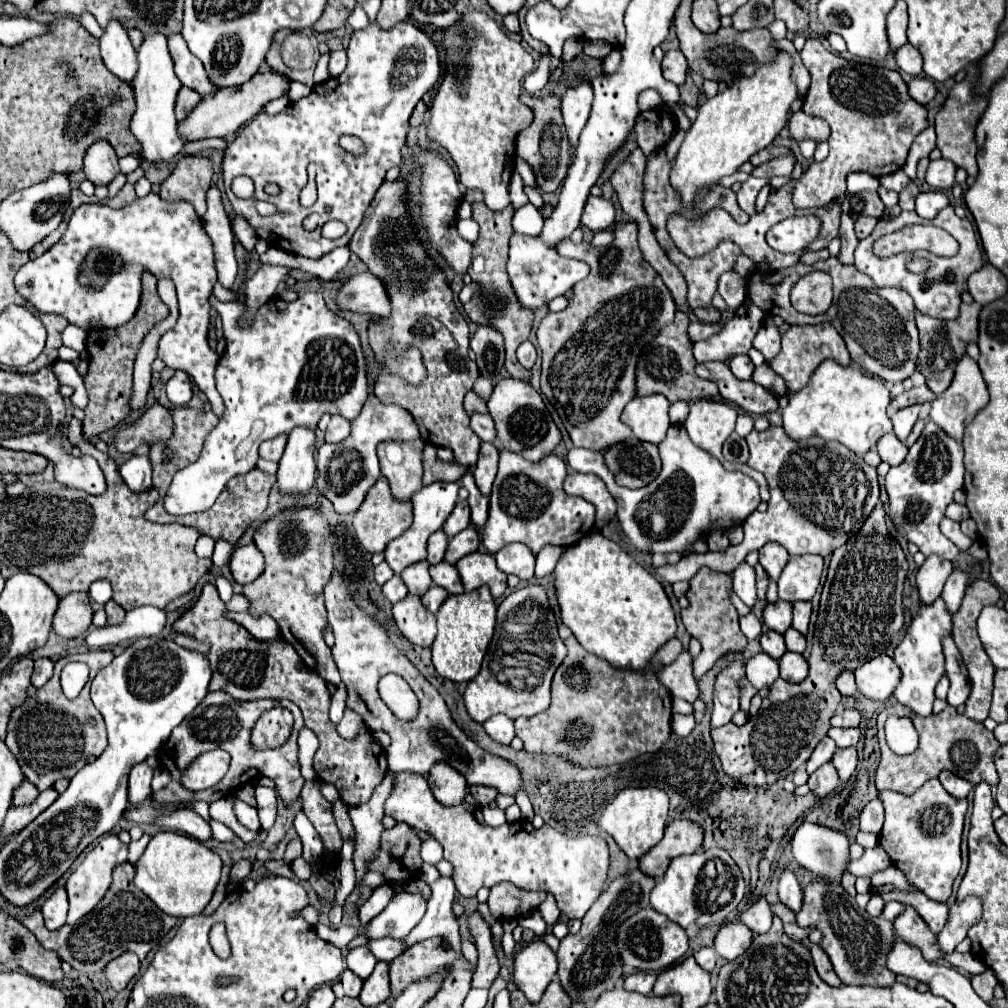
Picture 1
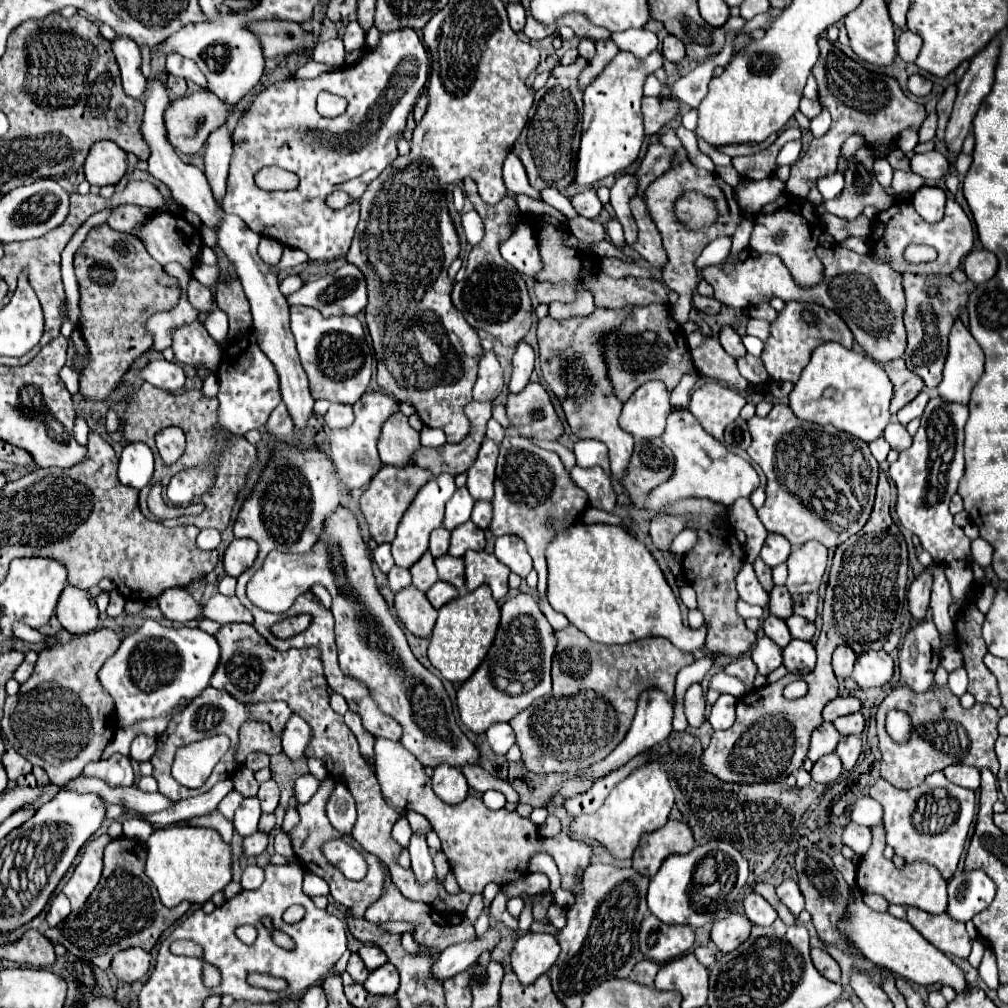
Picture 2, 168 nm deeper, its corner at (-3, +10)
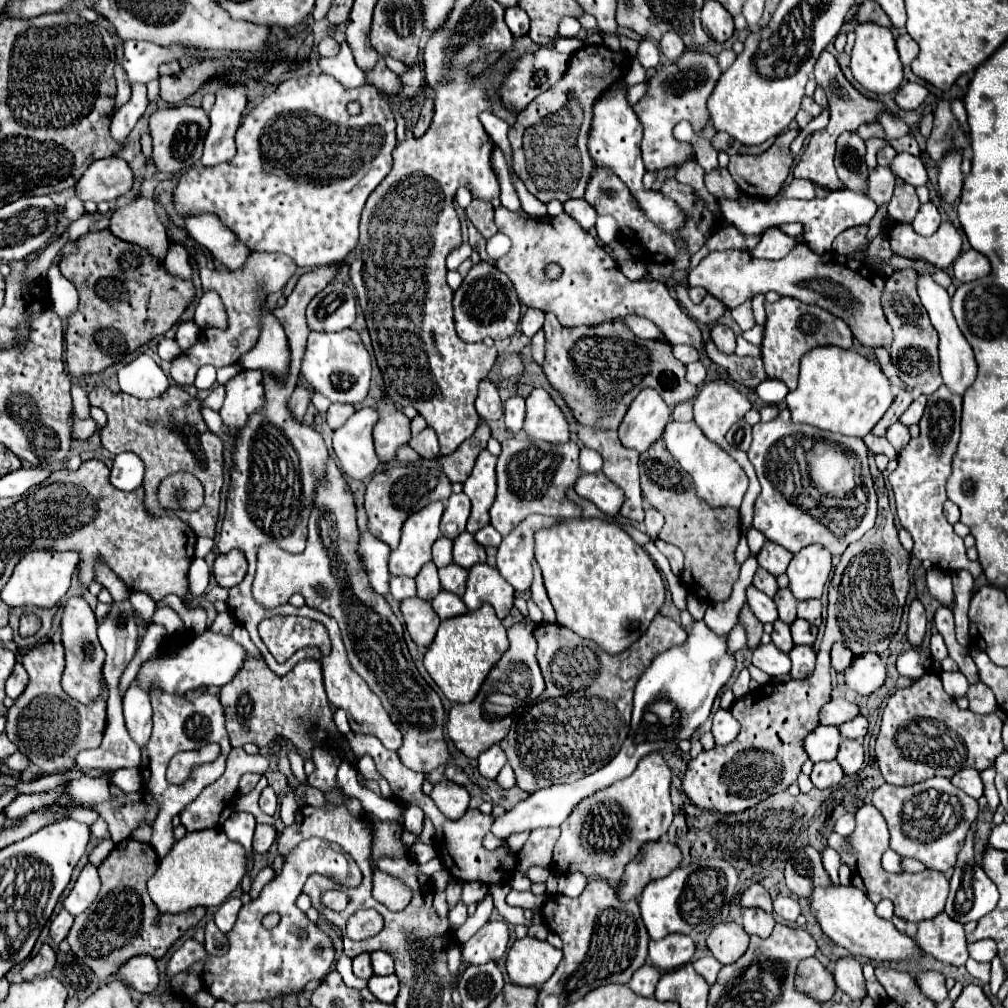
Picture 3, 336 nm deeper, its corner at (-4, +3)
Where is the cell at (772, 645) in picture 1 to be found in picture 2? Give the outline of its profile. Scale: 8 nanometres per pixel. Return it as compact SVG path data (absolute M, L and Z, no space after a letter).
M767 616L763 620L763 630L765 630L765 636L769 636L781 648L785 648L791 642L791 634L789 634L785 620L781 620L777 616Z

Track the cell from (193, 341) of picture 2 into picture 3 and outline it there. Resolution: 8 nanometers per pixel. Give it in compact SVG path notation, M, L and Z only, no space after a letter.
M191 318L181 320L175 336L176 343L180 345L180 349L188 351L196 343L196 339L200 336L200 331L200 328Z

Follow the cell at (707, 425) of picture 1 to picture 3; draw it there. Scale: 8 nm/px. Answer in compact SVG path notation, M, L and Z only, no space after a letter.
M706 381L694 399L694 421L702 433L726 449L726 431L744 417L750 401L726 381Z

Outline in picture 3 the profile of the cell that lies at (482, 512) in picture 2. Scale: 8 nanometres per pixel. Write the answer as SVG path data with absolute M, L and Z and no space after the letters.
M486 525L484 529L480 529L476 533L476 541L482 545L482 547L498 547L500 541L502 541L502 535L492 527L492 525Z

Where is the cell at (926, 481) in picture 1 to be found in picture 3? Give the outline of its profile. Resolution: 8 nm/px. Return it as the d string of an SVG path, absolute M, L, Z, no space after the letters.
M946 385L934 391L928 397L926 411L920 419L920 435L912 439L898 455L898 467L890 473L888 481L896 499L896 513L900 525L910 531L914 539L912 555L920 561L930 559L936 567L946 571L966 569L974 577L982 573L978 563L972 563L966 557L964 541L954 533L952 525L946 521L942 513L942 505L946 501L946 481L950 475L950 461L956 453L960 439L960 413L962 413L962 397L950 393Z

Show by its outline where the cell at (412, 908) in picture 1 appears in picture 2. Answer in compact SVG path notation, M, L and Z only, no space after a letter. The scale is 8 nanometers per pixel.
M411 836L411 844L409 844L409 854L411 854L411 870L415 872L417 882L423 886L427 882L433 880L433 858L429 854L429 846L425 842L423 836Z

